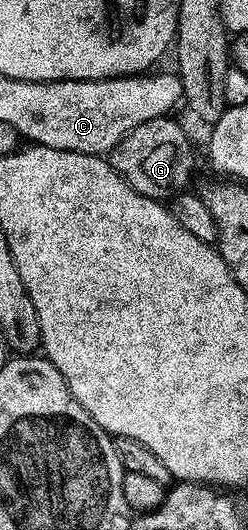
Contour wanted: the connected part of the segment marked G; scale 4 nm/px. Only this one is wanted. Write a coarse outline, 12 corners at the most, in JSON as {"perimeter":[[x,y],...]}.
{"perimeter":[[169,115],[112,148],[110,164],[144,197],[189,188],[196,153]]}

